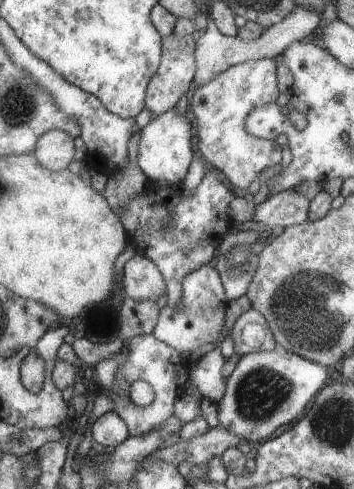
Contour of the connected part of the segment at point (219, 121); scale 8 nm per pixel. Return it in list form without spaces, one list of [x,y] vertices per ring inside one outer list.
[[[267,59],[245,61],[223,72],[217,78],[192,89],[187,112],[195,119],[197,150],[231,181],[231,186],[247,190],[265,168],[281,162],[281,146],[274,139],[259,138],[245,131],[245,118],[257,107],[275,102],[279,96],[275,62]]]

